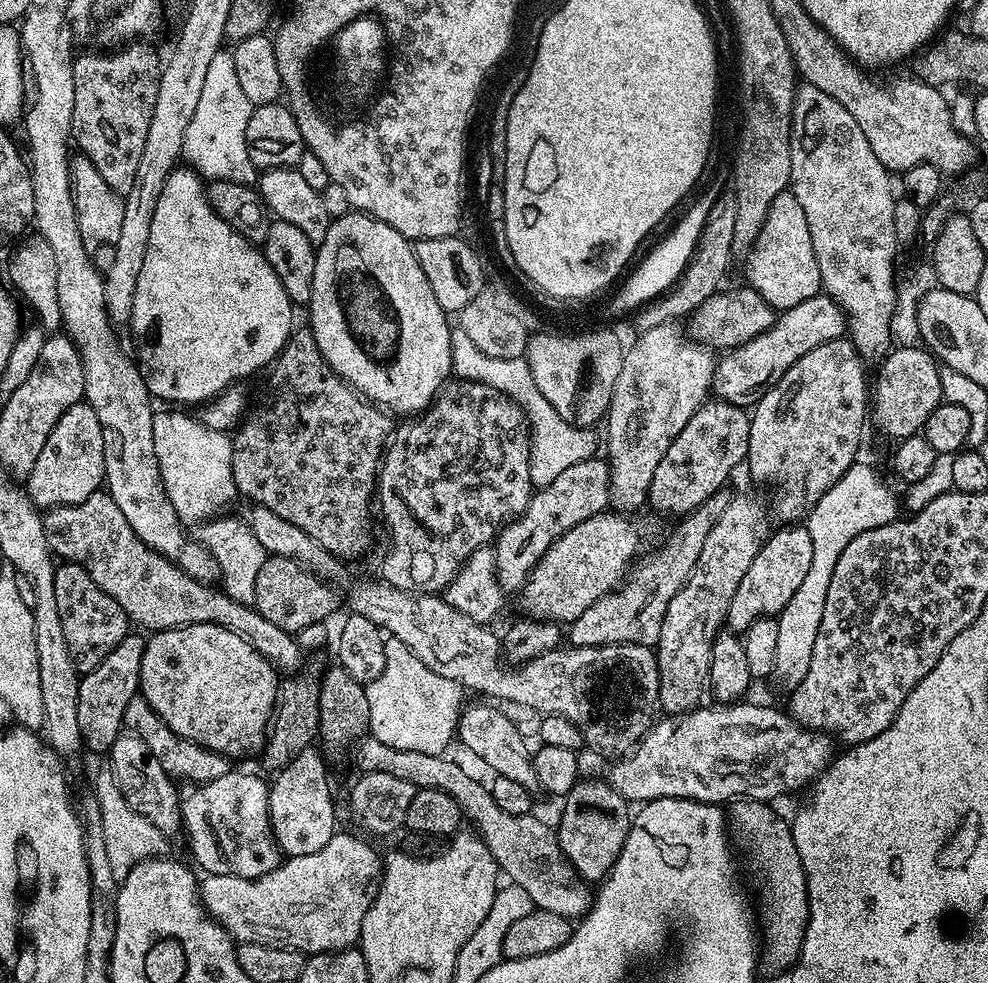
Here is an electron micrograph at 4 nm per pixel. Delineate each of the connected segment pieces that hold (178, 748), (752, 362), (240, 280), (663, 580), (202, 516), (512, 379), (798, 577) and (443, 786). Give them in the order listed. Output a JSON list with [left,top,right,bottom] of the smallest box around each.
[[123,695,234,785],[711,294,848,405],[130,166,294,406],[566,491,733,648],[154,410,237,526],[452,326,597,490],[726,522,814,634],[355,734,593,920]]

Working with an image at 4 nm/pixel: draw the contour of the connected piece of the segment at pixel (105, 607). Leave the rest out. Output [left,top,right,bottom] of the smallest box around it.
[54,562,130,674]

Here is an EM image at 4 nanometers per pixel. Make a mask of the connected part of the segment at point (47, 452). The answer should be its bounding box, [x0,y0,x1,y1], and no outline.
[26,402,104,509]

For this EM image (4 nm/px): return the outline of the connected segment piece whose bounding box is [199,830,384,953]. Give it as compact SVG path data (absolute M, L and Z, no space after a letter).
M340 830L330 838L330 842L326 842L326 846L322 846L322 850L318 850L318 854L287 857L273 872L257 880L238 878L230 874L205 875L199 881L200 901L209 916L220 923L237 943L298 949L305 953L307 948L312 948L312 930L322 930L322 900L326 902L324 908L330 908L330 918L328 914L324 916L324 920L328 922L326 930L356 930L356 926L361 926L362 918L374 902L383 874L382 856L366 841Z

